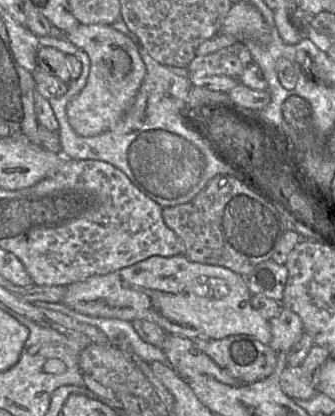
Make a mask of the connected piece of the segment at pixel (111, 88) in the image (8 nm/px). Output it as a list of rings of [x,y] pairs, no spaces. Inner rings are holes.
[[[79,24],[64,35],[86,52],[91,62],[85,87],[68,103],[68,121],[78,135],[96,136],[112,129],[128,111],[146,75],[146,67],[134,42],[111,25]]]

